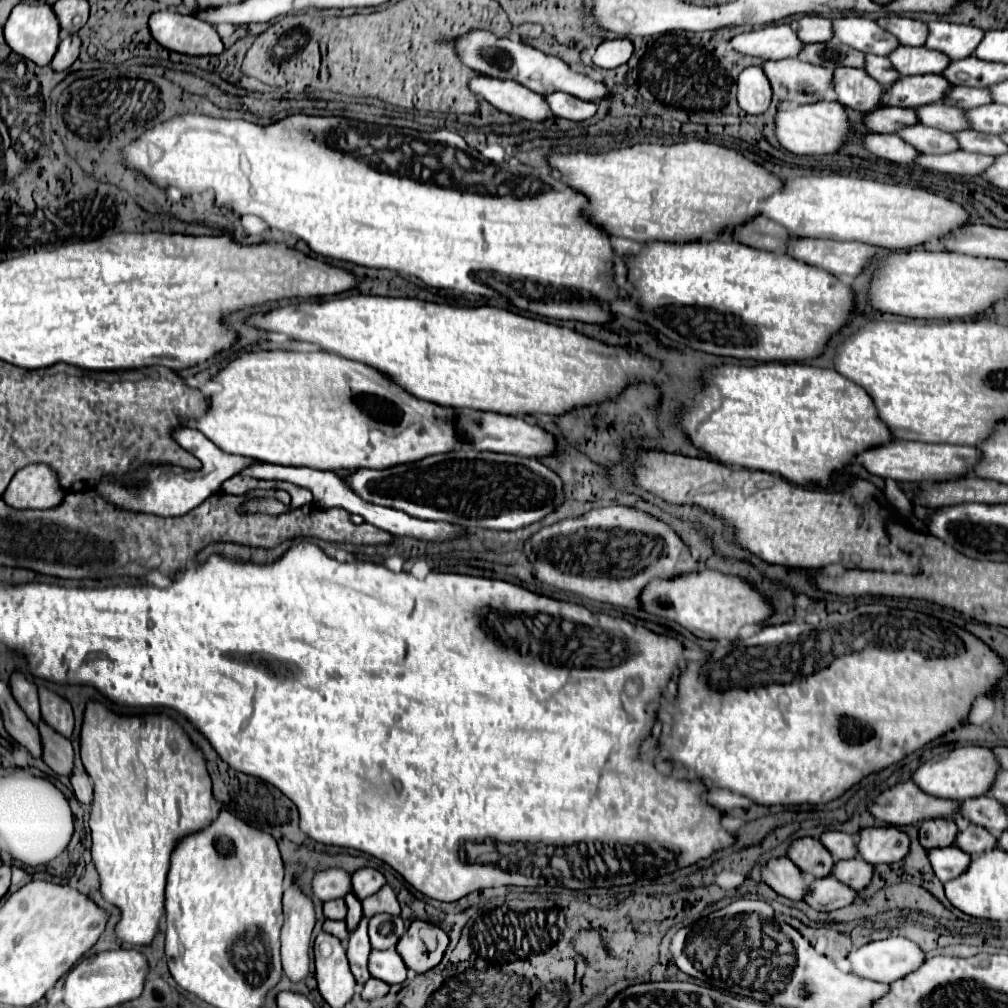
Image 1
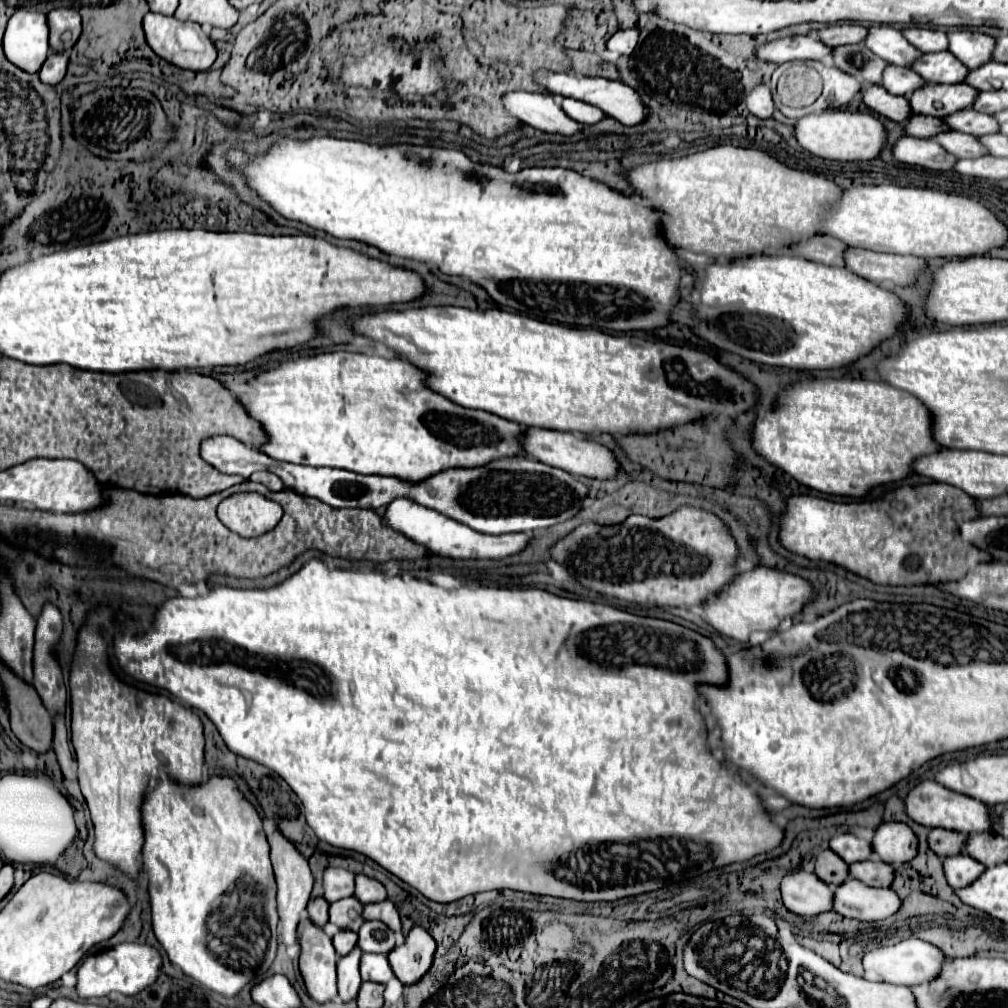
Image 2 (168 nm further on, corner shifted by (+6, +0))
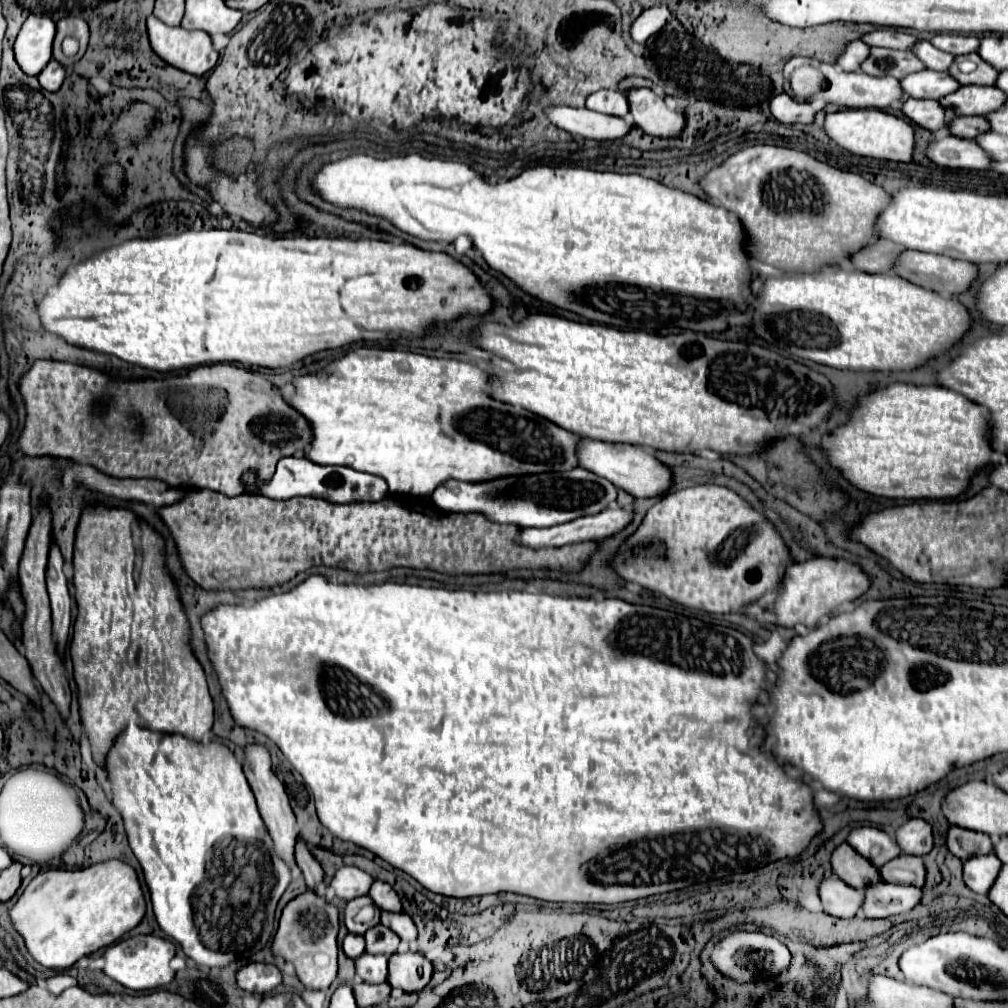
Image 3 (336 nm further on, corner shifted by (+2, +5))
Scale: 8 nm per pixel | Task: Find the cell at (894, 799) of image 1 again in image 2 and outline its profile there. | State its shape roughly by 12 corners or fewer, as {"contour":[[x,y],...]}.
{"contour":[[938,782],[918,784],[906,812],[928,828],[992,830],[990,806]]}

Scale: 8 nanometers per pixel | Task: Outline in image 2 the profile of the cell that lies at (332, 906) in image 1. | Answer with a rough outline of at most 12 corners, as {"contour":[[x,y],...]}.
{"contour":[[356,898],[330,904],[330,922],[340,930],[358,932],[362,918],[350,912],[362,912]]}

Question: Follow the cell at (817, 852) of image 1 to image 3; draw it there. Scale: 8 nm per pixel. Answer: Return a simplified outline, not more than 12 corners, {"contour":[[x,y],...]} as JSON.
{"contour":[[842,843],[832,851],[832,871],[850,887],[882,881],[878,869]]}

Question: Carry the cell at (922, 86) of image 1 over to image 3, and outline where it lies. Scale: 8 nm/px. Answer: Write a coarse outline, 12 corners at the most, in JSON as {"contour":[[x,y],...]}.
{"contour":[[964,85],[938,101],[948,117],[986,115],[1006,95]]}

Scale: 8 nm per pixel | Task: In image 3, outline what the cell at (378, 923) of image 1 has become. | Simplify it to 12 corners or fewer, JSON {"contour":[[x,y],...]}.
{"contour":[[384,925],[366,931],[366,953],[392,955],[398,935]]}

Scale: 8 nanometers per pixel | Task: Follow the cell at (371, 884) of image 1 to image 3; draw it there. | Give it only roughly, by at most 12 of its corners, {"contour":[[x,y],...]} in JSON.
{"contour":[[374,881],[370,895],[380,909],[400,911],[400,897],[388,883]]}

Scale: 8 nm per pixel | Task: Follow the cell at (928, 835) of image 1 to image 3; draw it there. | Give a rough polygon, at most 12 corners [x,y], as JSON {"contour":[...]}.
{"contour":[[948,829],[946,845],[962,861],[992,853],[986,833]]}

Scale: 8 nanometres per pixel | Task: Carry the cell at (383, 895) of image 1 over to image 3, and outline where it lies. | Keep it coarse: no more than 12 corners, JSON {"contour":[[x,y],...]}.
{"contour":[[404,911],[380,913],[380,923],[402,941],[416,941],[416,925]]}

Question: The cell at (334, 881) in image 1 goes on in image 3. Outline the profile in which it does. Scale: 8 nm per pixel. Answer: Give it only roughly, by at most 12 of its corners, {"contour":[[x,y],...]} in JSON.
{"contour":[[344,865],[332,879],[334,893],[350,901],[368,895],[372,877]]}

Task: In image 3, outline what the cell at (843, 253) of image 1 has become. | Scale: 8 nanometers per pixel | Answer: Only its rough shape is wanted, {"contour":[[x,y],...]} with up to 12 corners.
{"contour":[[920,251],[898,253],[892,271],[956,297],[976,277],[972,263]]}

